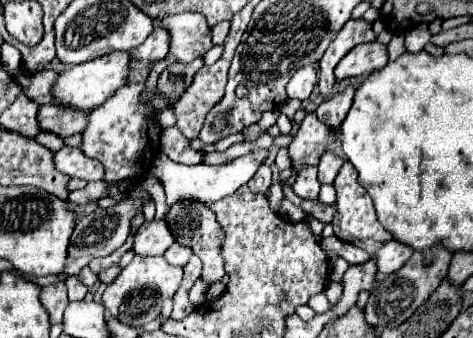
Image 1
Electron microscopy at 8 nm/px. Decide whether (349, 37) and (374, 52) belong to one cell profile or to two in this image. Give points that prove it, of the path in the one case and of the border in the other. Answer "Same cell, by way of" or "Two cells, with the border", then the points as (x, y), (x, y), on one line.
Two cells, with the border (336, 80), (334, 74), (335, 67), (343, 57), (347, 56), (347, 53), (351, 52), (351, 49), (354, 49), (357, 45), (372, 43), (377, 40)

